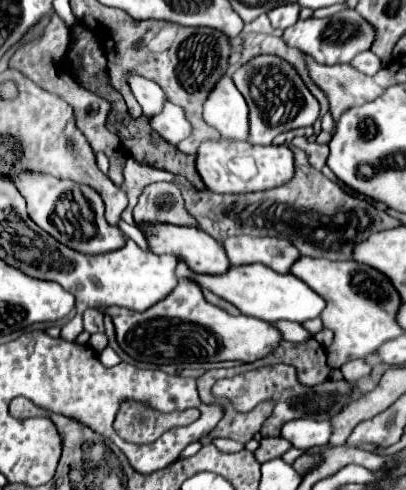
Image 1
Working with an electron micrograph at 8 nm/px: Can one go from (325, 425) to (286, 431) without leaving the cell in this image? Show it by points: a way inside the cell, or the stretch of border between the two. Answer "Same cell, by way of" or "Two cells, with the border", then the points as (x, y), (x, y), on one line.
Same cell, by way of (306, 429)

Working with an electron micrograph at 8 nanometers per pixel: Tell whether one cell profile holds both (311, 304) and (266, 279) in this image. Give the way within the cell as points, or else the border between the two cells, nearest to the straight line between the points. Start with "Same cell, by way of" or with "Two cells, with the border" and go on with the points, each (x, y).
Same cell, by way of (287, 288)

